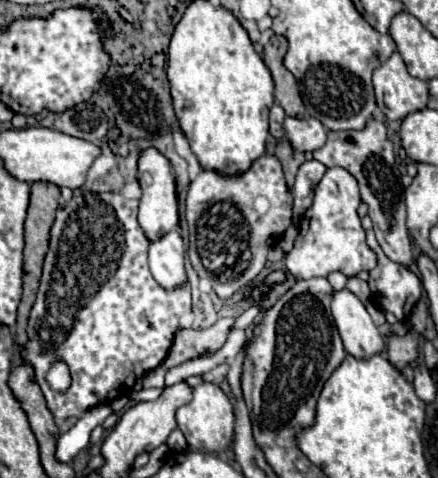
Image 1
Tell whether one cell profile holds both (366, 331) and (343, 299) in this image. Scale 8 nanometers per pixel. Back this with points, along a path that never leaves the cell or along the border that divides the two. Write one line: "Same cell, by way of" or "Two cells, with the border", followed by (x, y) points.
Same cell, by way of (349, 321)

